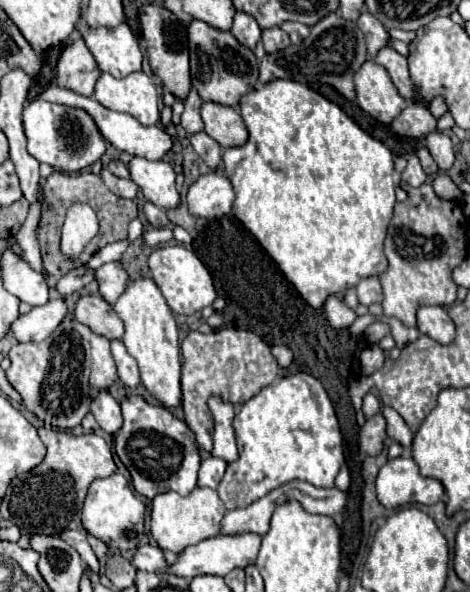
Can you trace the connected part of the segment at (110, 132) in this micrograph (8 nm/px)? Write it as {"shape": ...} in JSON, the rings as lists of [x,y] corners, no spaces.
{"shape":[[[49,85],[43,93],[37,95],[37,99],[45,99],[45,101],[53,101],[53,103],[61,103],[61,105],[71,105],[71,107],[77,107],[77,109],[83,109],[87,111],[97,129],[101,129],[101,137],[105,137],[107,143],[111,143],[113,147],[117,147],[119,151],[125,151],[129,155],[139,155],[139,157],[145,157],[145,159],[161,159],[173,145],[173,139],[171,135],[157,127],[157,125],[151,125],[151,127],[143,127],[135,117],[131,117],[129,113],[119,113],[119,111],[111,111],[111,109],[105,109],[99,101],[95,101],[93,97],[85,97],[85,95],[79,95],[79,93],[73,93],[71,89],[61,89],[57,85]]]}

